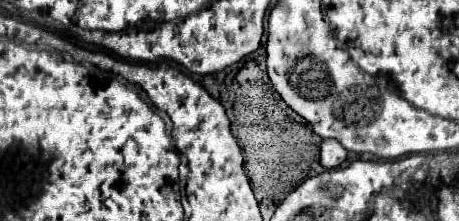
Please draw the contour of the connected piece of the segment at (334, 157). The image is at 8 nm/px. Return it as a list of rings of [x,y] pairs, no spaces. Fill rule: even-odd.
[[[323,140],[321,156],[319,156],[319,164],[323,168],[327,168],[327,170],[337,168],[345,158],[347,158],[347,152],[337,140]]]

